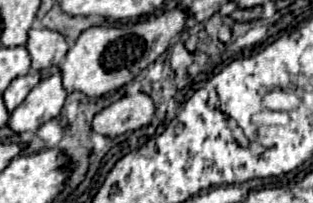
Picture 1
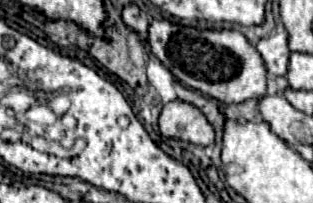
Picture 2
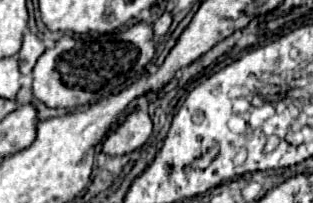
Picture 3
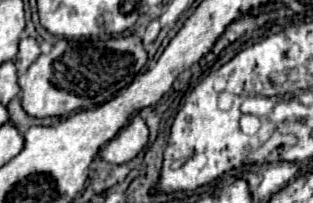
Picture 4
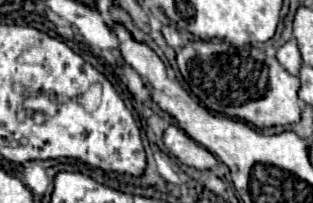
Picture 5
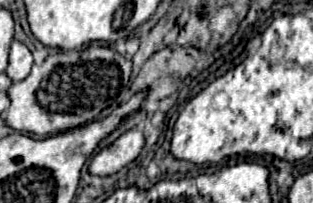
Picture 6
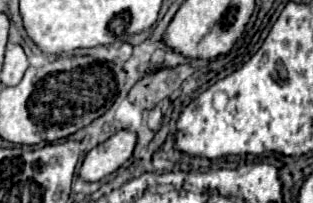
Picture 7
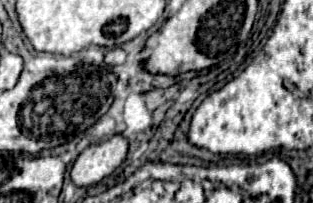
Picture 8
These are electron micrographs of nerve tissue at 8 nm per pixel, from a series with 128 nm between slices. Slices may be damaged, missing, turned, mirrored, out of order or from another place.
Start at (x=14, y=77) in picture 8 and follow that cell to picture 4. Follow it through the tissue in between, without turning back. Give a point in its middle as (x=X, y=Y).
(x=29, y=52)

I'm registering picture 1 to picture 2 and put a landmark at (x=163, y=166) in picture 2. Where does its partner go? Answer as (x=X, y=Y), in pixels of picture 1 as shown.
(x=147, y=167)

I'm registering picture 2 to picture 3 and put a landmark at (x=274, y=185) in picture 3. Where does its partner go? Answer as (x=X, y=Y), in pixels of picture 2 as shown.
(x=38, y=185)

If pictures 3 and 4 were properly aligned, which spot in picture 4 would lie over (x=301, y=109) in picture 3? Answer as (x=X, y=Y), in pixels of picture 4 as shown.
(x=305, y=110)

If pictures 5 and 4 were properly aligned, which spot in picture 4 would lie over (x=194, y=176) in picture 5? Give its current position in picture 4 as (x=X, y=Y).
(x=123, y=177)

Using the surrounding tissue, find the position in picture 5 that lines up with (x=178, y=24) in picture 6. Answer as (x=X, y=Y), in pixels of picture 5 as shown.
(x=134, y=24)

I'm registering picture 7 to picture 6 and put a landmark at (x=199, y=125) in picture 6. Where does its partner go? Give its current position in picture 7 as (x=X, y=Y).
(x=196, y=124)

